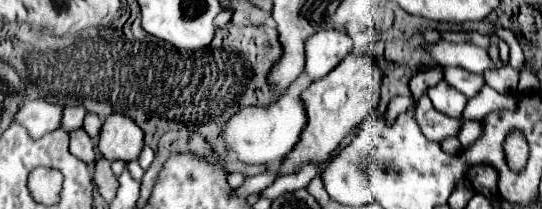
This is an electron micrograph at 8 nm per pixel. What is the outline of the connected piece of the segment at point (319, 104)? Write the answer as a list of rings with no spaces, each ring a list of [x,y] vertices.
[[[348,54],[324,78],[314,80],[302,92],[302,104],[306,108],[306,118],[308,118],[306,128],[302,130],[298,144],[290,150],[290,156],[282,160],[282,164],[278,168],[278,176],[294,174],[306,162],[326,160],[330,156],[330,152],[342,142],[342,138],[354,126],[358,126],[372,110],[378,108],[380,80],[382,80],[380,68],[372,60],[368,60],[366,56],[354,56],[354,54]]]

